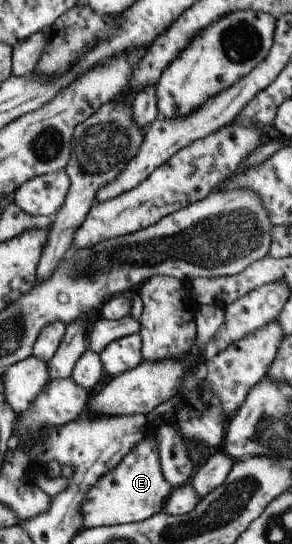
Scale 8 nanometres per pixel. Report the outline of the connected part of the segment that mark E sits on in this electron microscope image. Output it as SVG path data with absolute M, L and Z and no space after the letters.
M146 422L152 435L142 437L112 470L108 470L87 490L81 502L82 528L107 527L124 523L140 522L163 510L165 500L171 493L171 486L162 476L157 451L156 434L158 426Z

